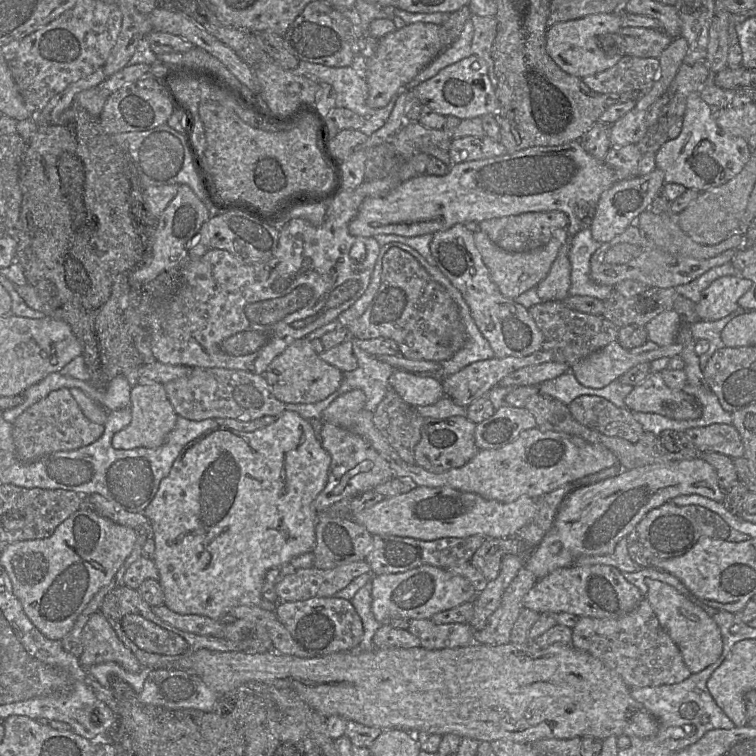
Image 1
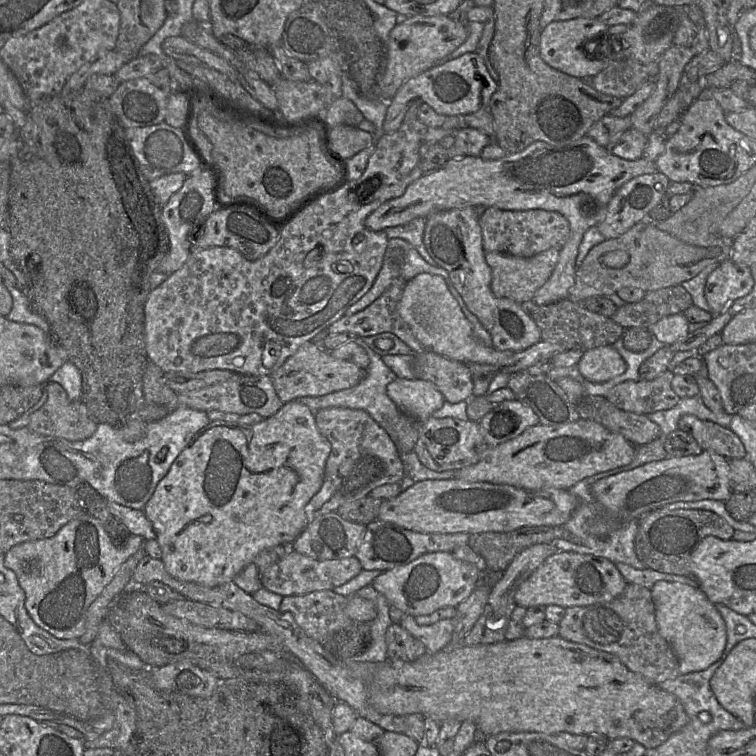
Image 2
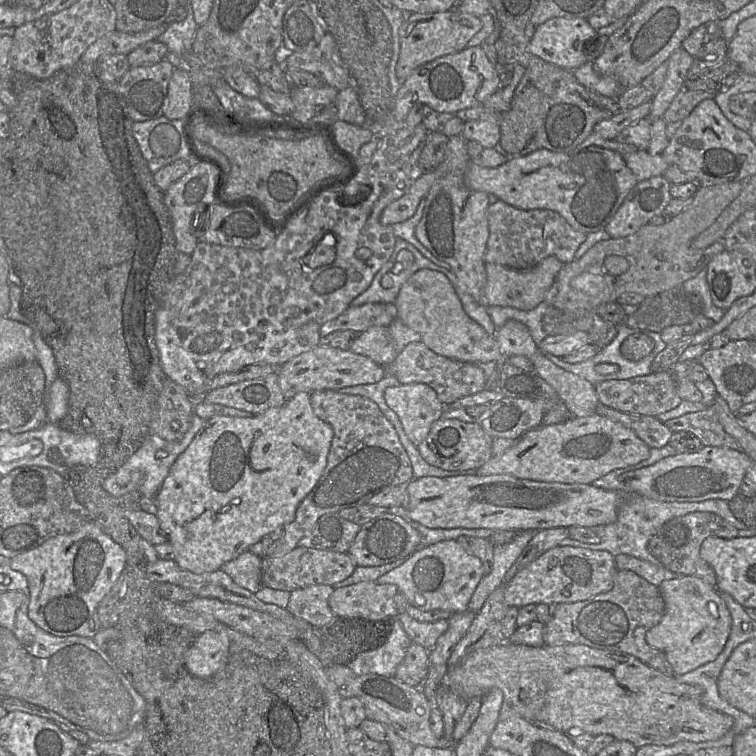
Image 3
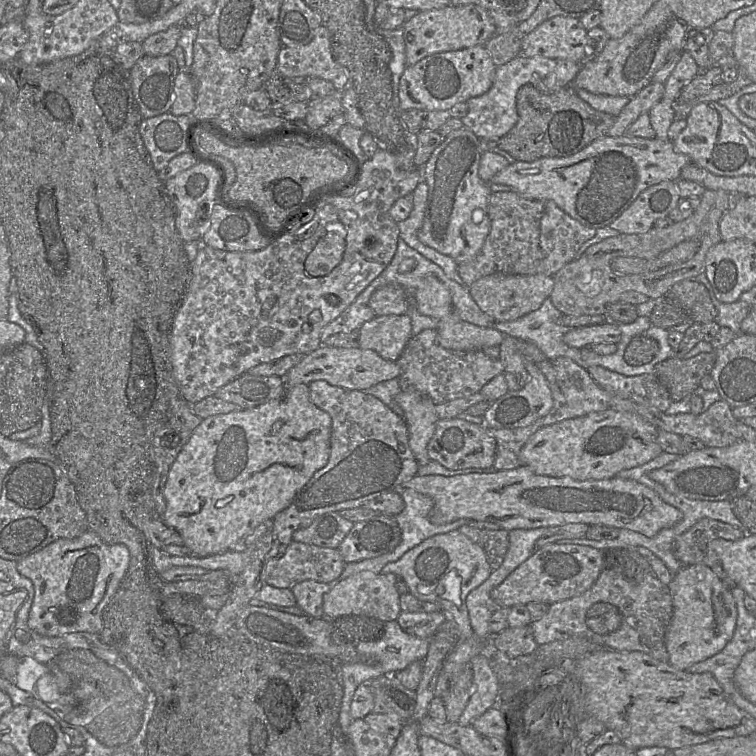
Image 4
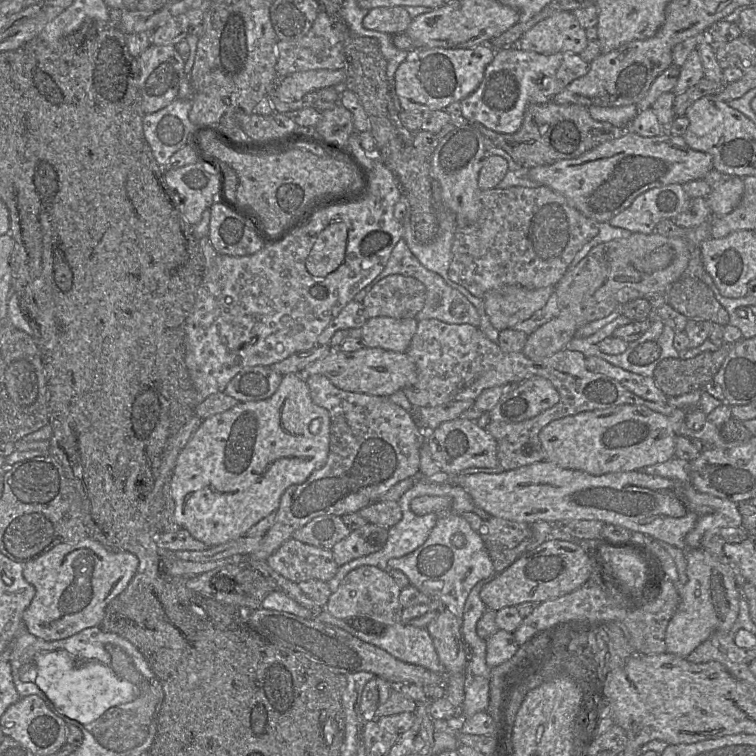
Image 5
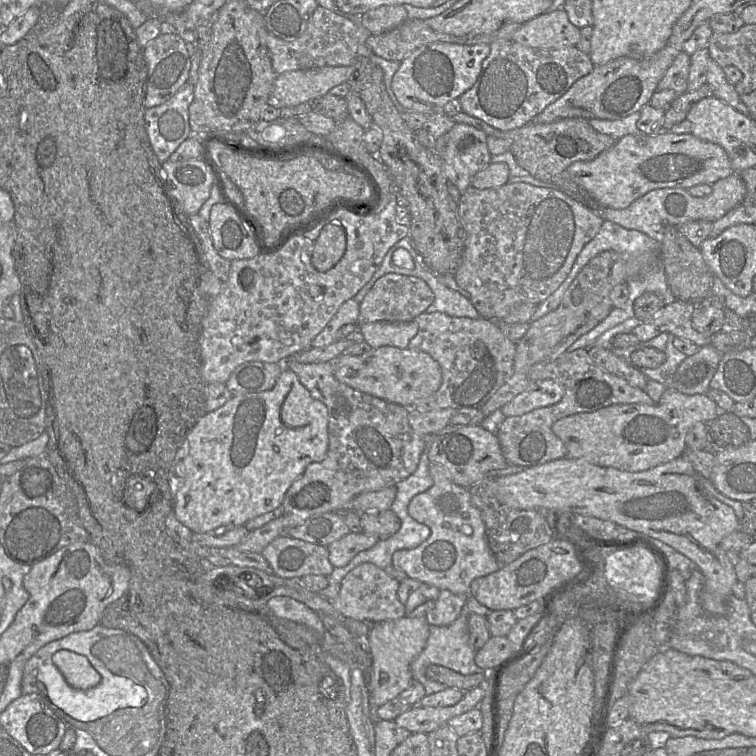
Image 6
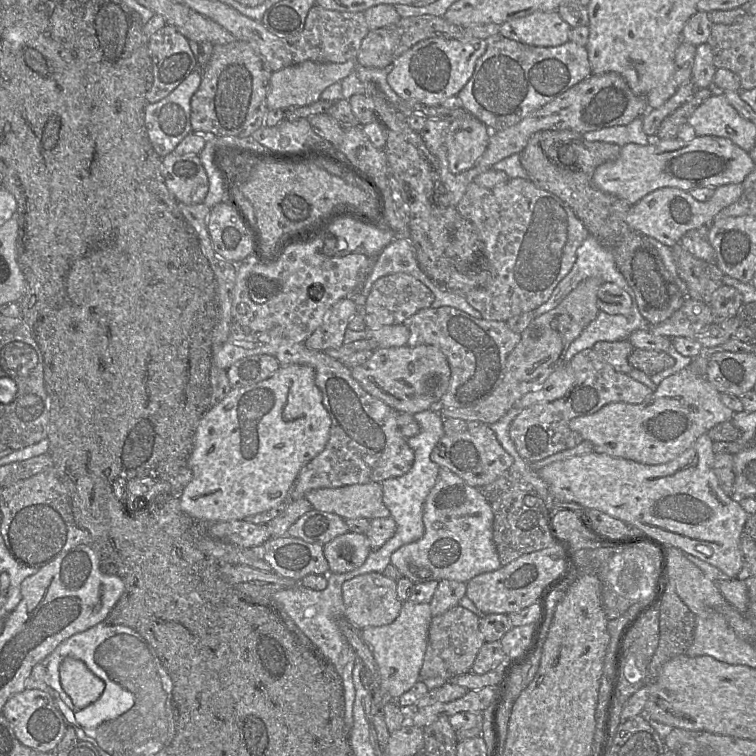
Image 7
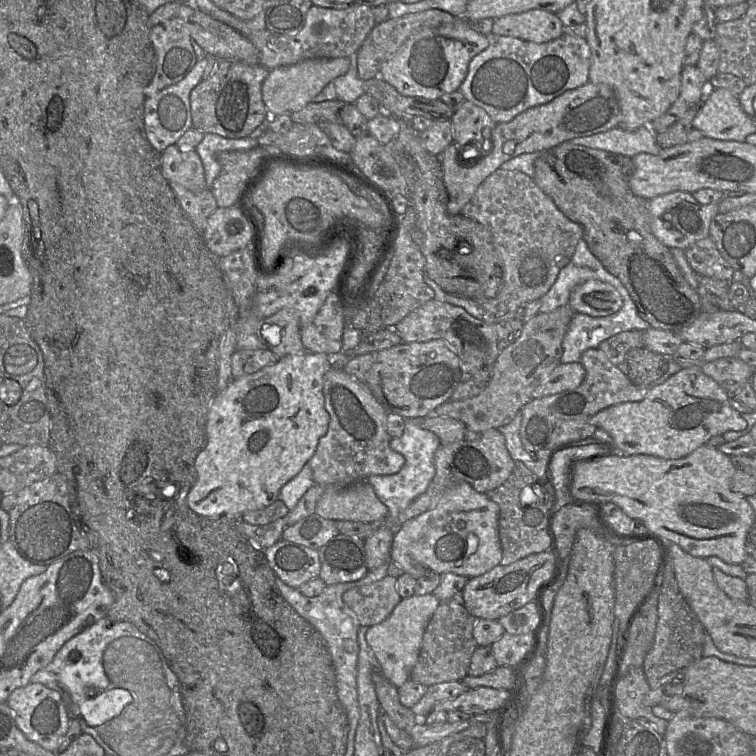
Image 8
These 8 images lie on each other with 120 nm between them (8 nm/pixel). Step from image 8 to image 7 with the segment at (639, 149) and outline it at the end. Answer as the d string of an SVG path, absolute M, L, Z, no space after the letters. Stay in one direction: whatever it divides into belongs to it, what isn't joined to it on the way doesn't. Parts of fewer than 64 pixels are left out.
M637 117L626 125L611 126L583 134L585 140L613 143L620 147L628 143L647 145L652 140L643 131L643 119Z

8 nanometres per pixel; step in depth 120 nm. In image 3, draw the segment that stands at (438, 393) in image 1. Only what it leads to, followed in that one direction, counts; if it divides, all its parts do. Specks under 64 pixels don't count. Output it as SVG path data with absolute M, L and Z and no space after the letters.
M424 383L389 387L384 398L398 415L407 437L415 446L427 437L433 422L444 412L444 405L436 392Z

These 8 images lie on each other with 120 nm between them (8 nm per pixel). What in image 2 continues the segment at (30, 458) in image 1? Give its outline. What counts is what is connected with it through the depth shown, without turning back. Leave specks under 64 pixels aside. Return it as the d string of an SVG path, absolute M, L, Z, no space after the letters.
M57 382L47 383L47 394L45 404L30 416L28 427L33 432L68 441L83 441L95 433L98 423L91 418L84 403L69 400L65 389Z

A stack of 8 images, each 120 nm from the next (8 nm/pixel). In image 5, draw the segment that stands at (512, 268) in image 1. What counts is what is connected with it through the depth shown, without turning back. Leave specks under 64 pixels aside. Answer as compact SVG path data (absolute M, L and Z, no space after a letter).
M504 286L487 292L482 299L490 323L500 332L529 319L545 306L554 291L554 286L540 289Z

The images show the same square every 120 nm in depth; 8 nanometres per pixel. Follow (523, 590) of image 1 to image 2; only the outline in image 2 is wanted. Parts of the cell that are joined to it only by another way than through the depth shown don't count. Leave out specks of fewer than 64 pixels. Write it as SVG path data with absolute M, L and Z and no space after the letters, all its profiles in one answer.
M541 543L529 546L517 554L507 569L490 587L488 601L484 608L483 614L479 617L468 634L463 638L462 644L473 646L506 641L505 632L508 628L512 612L517 606L514 600L517 588L547 557L556 551L557 550L553 544Z

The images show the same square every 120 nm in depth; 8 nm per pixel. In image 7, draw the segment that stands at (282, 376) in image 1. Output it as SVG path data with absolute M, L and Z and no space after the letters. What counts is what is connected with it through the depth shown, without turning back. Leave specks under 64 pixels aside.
M431 345L379 348L366 362L350 370L353 378L367 393L397 412L411 415L429 410L439 401L447 391L451 378L446 356Z

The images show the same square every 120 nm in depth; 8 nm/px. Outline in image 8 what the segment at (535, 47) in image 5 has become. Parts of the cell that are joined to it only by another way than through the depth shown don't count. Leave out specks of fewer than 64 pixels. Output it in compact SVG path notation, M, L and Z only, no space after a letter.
M528 10L495 19L491 34L545 43L560 37L563 34L562 27L556 13Z

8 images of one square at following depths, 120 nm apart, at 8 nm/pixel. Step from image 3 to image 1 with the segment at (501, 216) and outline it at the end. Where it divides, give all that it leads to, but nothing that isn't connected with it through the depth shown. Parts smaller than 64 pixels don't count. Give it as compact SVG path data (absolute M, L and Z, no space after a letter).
M562 211L527 212L484 220L476 225L501 249L521 253L545 246L556 230L567 228L568 216Z

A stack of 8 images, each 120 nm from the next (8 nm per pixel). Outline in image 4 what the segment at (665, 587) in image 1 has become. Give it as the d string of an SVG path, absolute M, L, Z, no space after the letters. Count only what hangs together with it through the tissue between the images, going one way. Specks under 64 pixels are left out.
M703 564L682 566L673 576L668 584L672 596L673 614L664 635L669 663L673 667L678 670L687 670L691 665L719 653L732 639L737 621L737 608L731 586L720 577L718 572Z

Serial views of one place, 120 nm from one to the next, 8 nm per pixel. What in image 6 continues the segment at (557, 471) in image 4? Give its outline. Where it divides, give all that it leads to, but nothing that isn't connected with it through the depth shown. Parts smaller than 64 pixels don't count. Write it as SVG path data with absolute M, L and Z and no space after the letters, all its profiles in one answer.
M667 387L663 392L659 402L652 405L643 404L643 403L631 403L631 404L614 404L601 408L594 412L586 413L577 413L564 418L559 419L552 425L552 431L565 445L566 447L566 457L569 458L583 458L587 461L602 467L613 467L619 470L628 471L628 472L639 472L654 468L658 465L670 462L671 460L681 456L686 450L686 435L690 428L697 422L707 423L714 420L721 415L724 410L718 407L718 405L707 395L707 394L694 394L687 395L679 392L676 389Z

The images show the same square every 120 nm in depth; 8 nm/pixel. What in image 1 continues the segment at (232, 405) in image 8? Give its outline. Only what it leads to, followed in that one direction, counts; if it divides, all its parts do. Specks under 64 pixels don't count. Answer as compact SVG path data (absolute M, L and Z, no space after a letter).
M285 410L275 422L255 431L241 432L217 426L189 442L176 458L169 475L161 481L155 497L143 512L152 526L152 538L156 545L154 563L160 575L164 605L178 614L202 615L212 619L229 617L230 611L237 606L260 606L262 587L268 570L287 564L301 554L312 552L315 546L318 513L313 507L313 501L327 484L330 464L331 456L316 438L310 422L295 411Z

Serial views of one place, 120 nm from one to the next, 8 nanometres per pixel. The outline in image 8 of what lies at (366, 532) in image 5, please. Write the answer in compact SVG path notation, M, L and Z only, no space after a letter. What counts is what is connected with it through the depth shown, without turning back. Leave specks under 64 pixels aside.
M339 533L318 551L321 563L318 577L326 585L357 581L368 572L362 539Z

